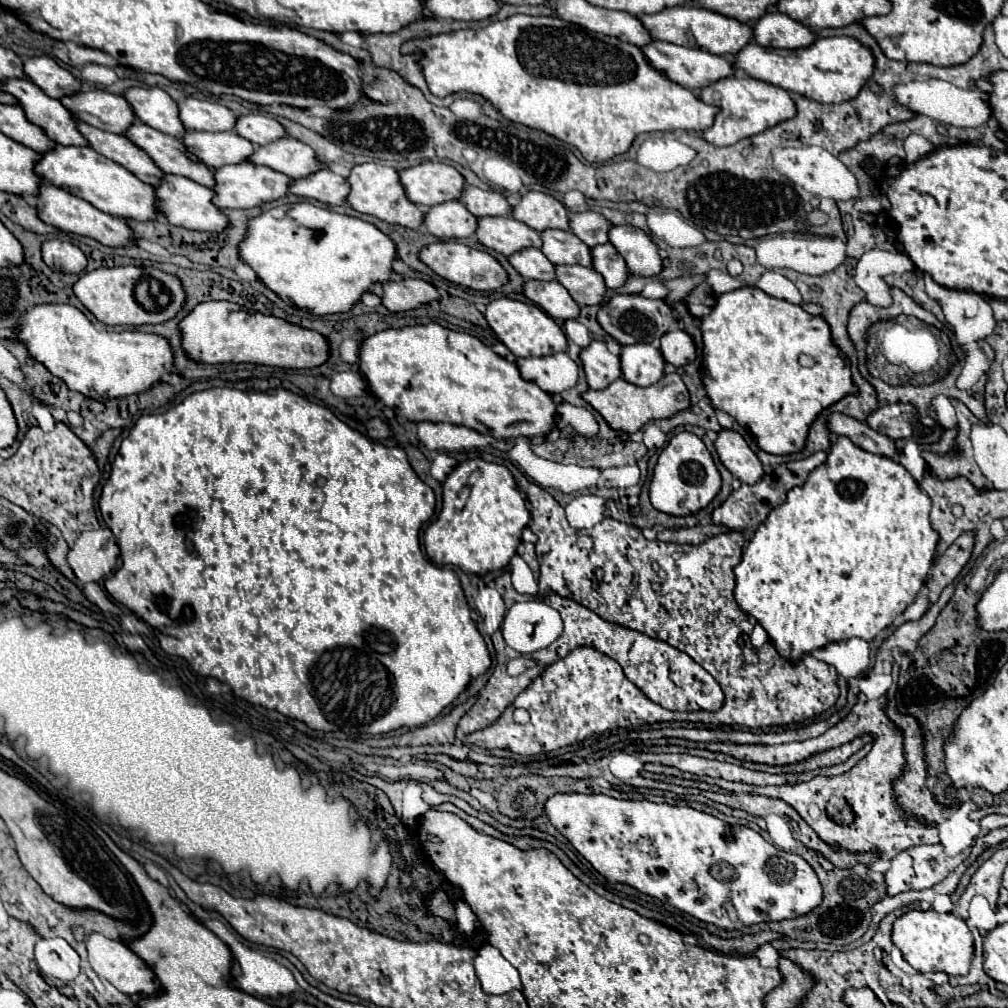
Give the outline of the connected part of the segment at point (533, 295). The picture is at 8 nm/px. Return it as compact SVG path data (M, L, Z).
M525 280L523 282L523 294L531 302L541 306L551 318L569 320L569 318L579 316L579 306L575 304L575 300L571 300L567 290L555 280L553 282Z

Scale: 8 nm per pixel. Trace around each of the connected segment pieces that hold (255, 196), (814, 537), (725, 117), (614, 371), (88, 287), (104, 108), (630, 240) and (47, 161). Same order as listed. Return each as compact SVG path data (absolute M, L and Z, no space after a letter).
M251 162L213 168L213 178L215 178L215 186L211 188L215 192L213 204L219 208L253 208L253 206L277 200L287 194L287 184L291 182L289 176L283 176L281 172L263 168L263 166L257 166Z
M839 436L837 442L831 444L831 448L827 452L827 460L821 466L817 466L801 486L795 486L787 492L787 500L769 512L765 522L759 524L753 538L747 542L741 562L733 568L735 600L749 616L753 616L765 628L765 632L769 634L769 640L777 648L777 652L791 662L799 662L803 658L803 654L819 650L837 640L847 640L847 638L855 638L855 636L863 638L863 640L873 640L881 630L885 630L891 624L891 620L897 614L901 614L913 602L915 594L919 592L919 588L923 586L923 582L927 578L927 572L935 558L937 540L939 540L939 534L931 528L929 510L931 510L931 498L919 488L919 484L913 480L913 476L899 462L885 458L885 456L865 452L859 446L855 446L849 438Z
M733 76L721 78L721 80L701 88L699 98L705 104L719 108L719 112L715 114L713 126L701 132L701 138L715 146L735 144L743 138L755 136L755 134L795 116L795 102L783 88L767 84L763 80L755 80L755 78L733 78Z
M593 340L587 348L581 350L579 358L583 362L587 384L593 390L603 390L621 376L619 358L607 350L605 342Z
M141 266L97 268L93 272L85 272L73 284L73 292L99 322L109 326L159 324L173 318L185 302L185 292L175 276L161 272L159 268Z
M107 90L75 92L59 98L59 102L77 118L99 130L123 134L135 122L135 114L123 96Z
M623 224L609 228L609 244L623 256L627 268L635 276L657 276L663 268L663 260L657 252L655 242L643 230Z
M55 144L51 150L41 154L41 160L35 164L35 174L47 182L63 188L65 192L79 196L93 204L97 210L117 216L117 218L133 218L133 220L151 220L157 216L155 208L155 192L149 184L143 184L137 176L127 172L123 166L99 156L89 146L61 146Z

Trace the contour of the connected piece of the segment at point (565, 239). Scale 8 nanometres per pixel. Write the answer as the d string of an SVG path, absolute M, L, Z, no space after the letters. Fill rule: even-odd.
M547 228L541 232L541 240L543 240L541 252L553 264L581 264L581 266L591 264L589 246L583 244L573 232Z

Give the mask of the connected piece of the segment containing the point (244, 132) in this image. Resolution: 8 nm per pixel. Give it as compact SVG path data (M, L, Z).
M243 114L243 116L239 116L233 132L237 136L257 144L257 146L275 142L277 138L285 136L283 126L265 114Z

